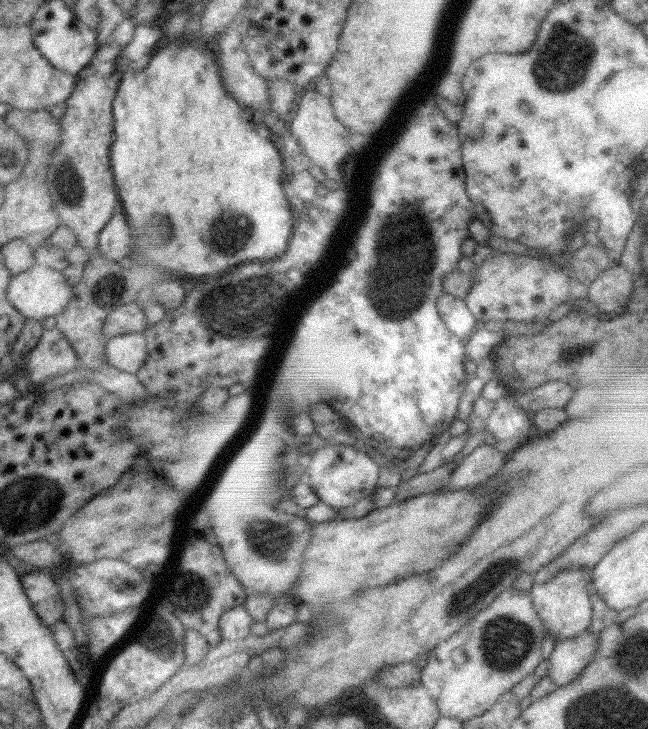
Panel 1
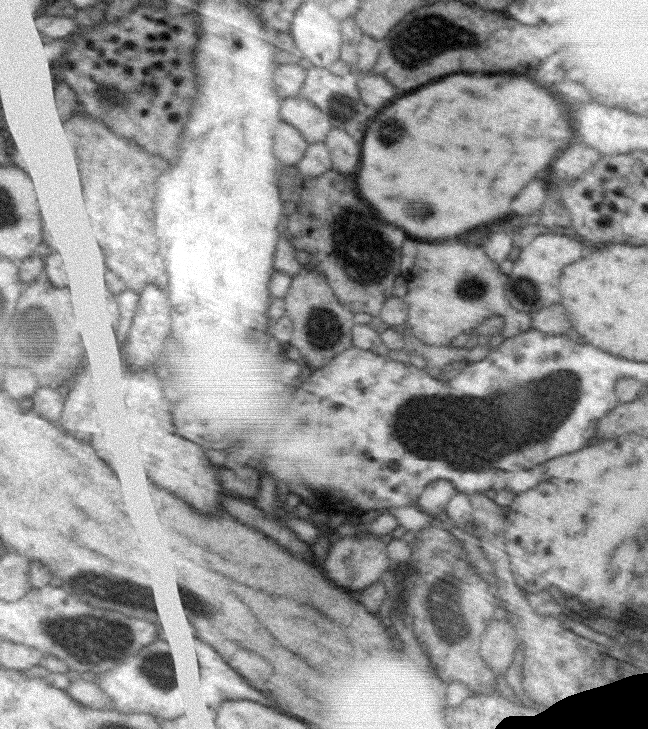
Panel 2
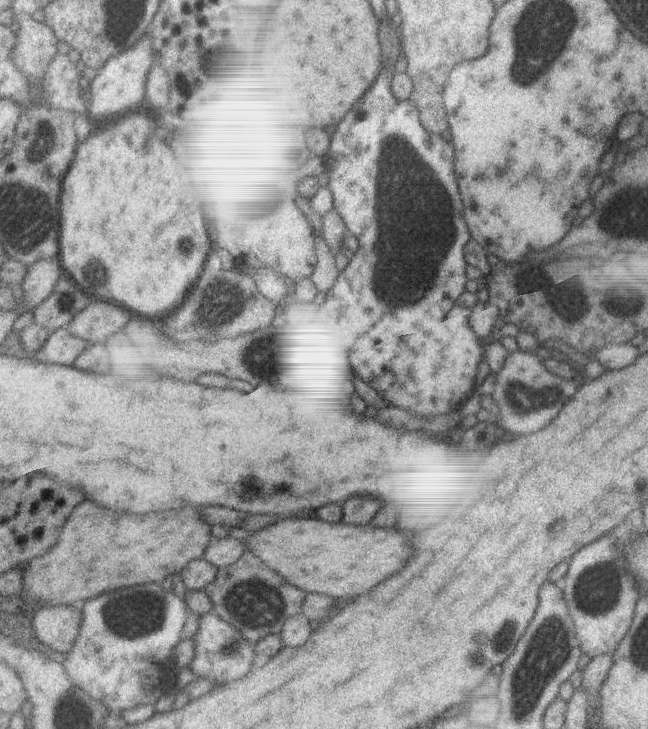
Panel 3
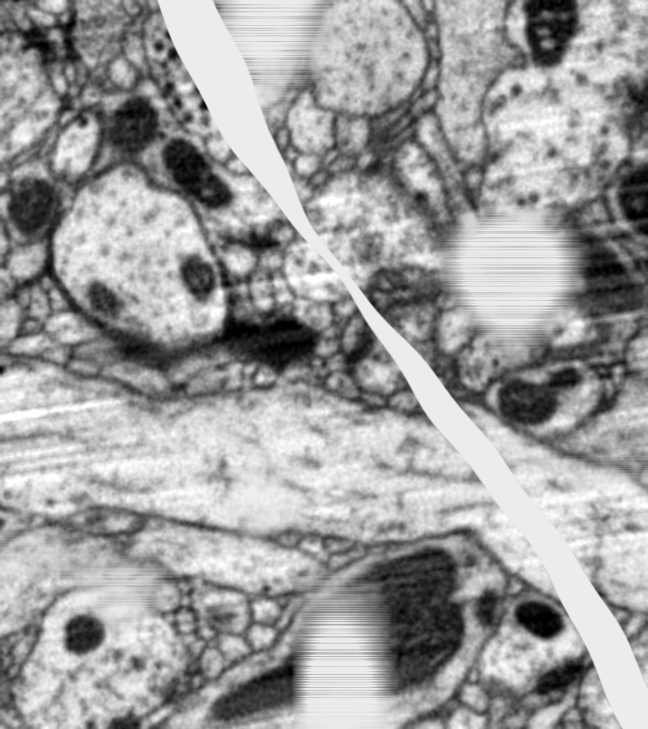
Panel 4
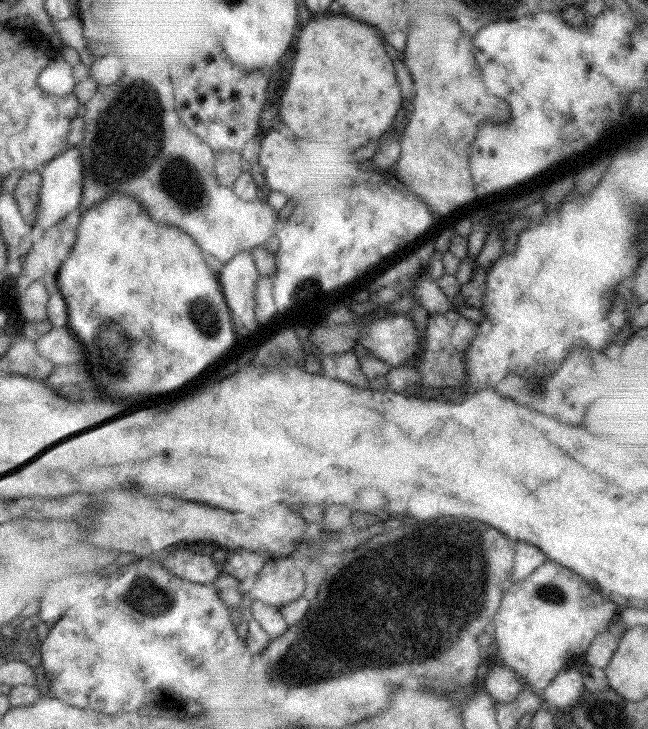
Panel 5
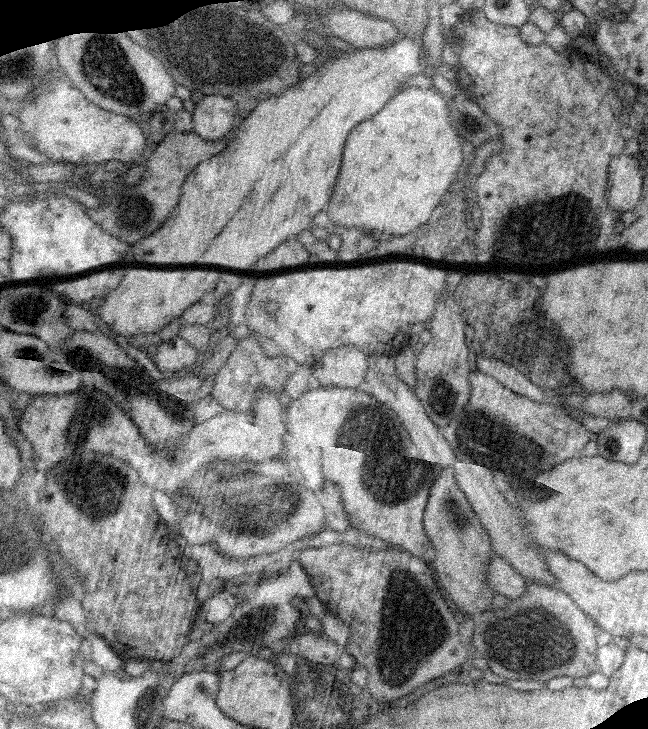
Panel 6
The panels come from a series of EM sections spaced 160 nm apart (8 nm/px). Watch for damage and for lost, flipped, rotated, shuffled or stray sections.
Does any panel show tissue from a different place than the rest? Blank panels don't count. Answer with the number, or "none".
6

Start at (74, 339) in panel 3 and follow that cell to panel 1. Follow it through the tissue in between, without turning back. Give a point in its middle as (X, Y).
(132, 318)

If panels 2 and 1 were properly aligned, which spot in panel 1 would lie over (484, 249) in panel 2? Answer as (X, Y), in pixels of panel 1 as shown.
(297, 189)

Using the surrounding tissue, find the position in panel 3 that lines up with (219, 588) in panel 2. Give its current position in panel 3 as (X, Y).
(532, 526)

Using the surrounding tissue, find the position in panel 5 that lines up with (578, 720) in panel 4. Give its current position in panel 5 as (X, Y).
(606, 696)

